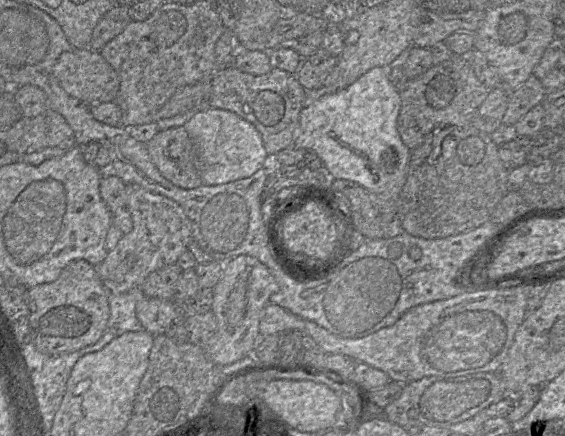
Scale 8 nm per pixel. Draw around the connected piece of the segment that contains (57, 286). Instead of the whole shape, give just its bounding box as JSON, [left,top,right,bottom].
[26,260,110,356]

